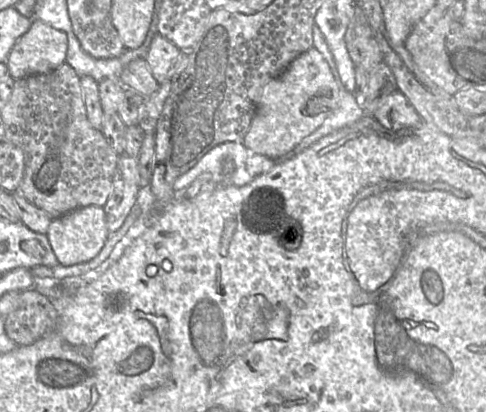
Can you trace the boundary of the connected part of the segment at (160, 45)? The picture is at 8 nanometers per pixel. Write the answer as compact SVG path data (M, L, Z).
M159 33L154 36L146 61L148 62L154 78L159 84L163 83L167 75L176 64L181 50Z

